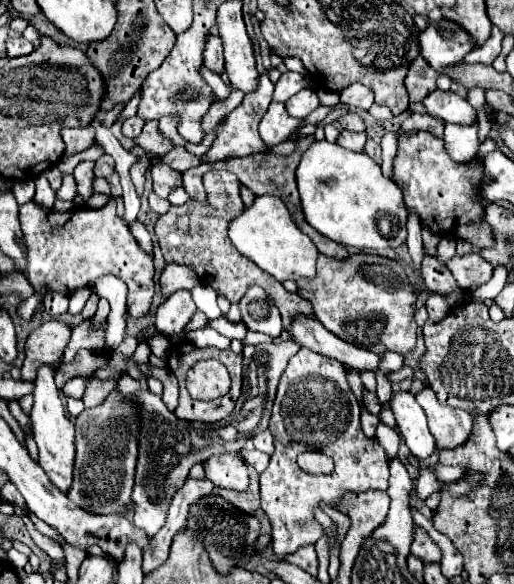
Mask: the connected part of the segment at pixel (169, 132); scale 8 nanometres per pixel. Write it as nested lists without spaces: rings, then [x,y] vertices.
[[[164,116],[160,119],[160,132],[164,138],[168,138],[174,146],[184,146],[186,142],[182,140],[182,136],[178,136],[178,130],[176,130],[176,124],[180,122],[179,116]]]

